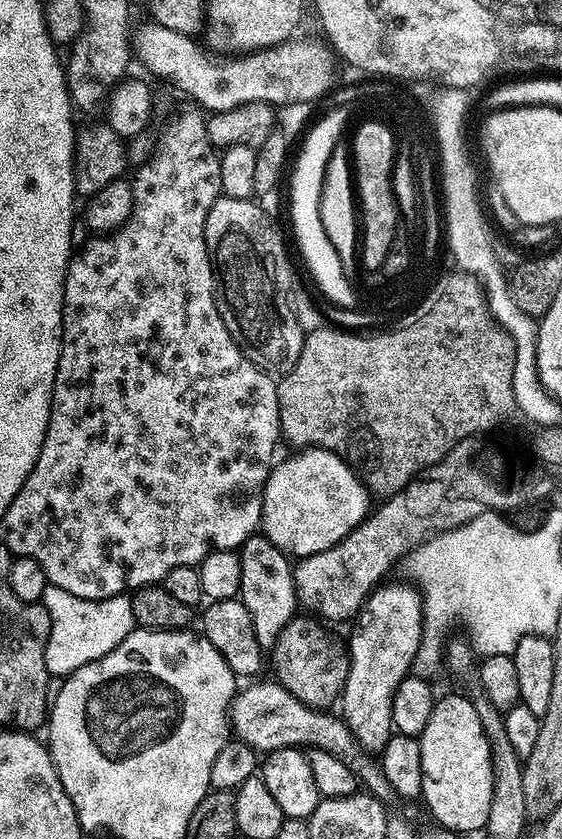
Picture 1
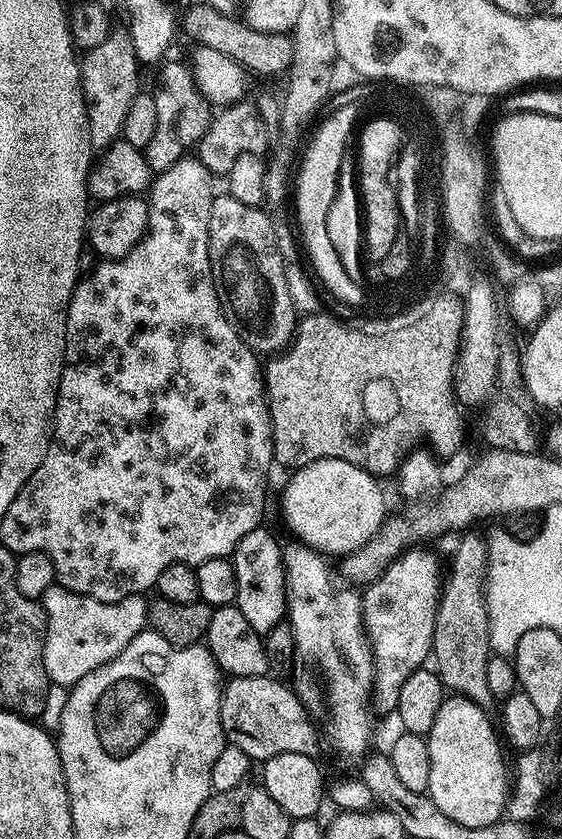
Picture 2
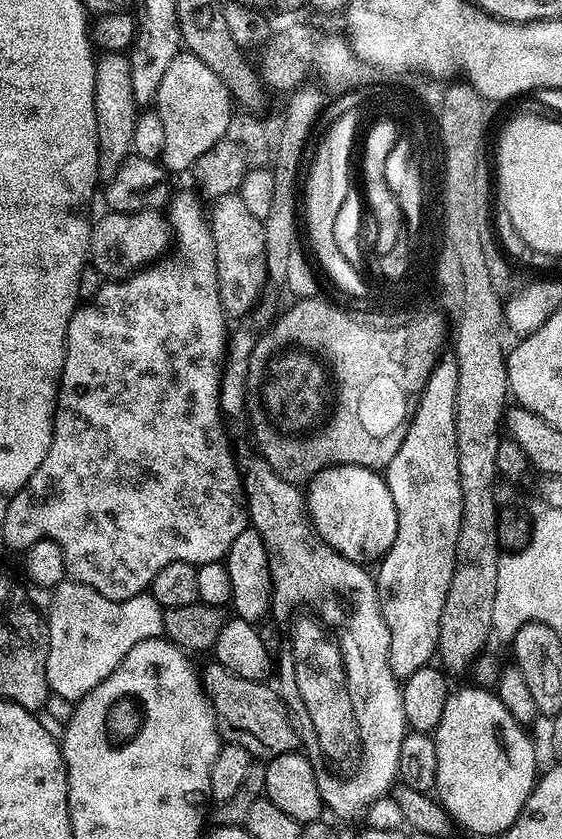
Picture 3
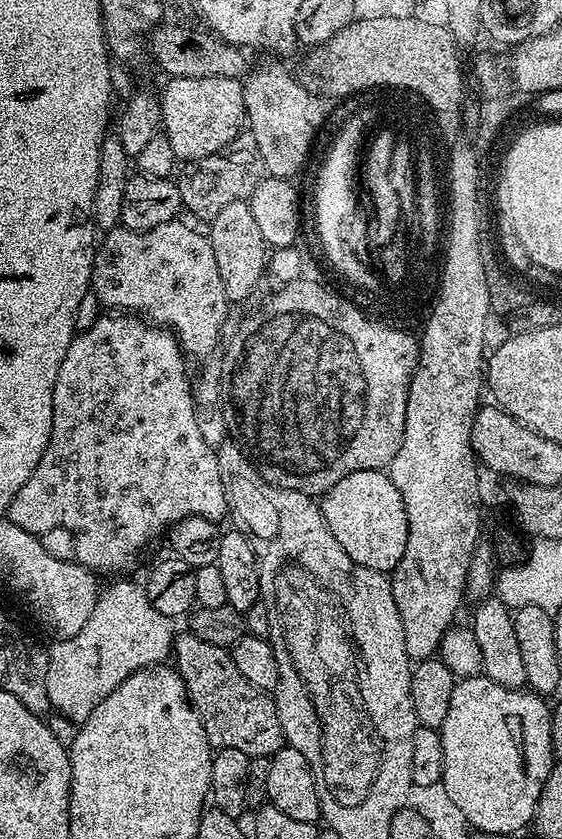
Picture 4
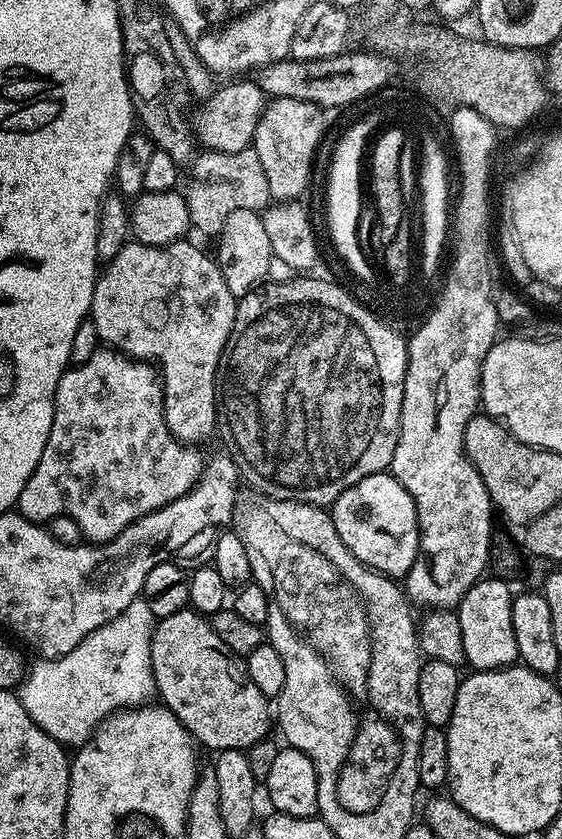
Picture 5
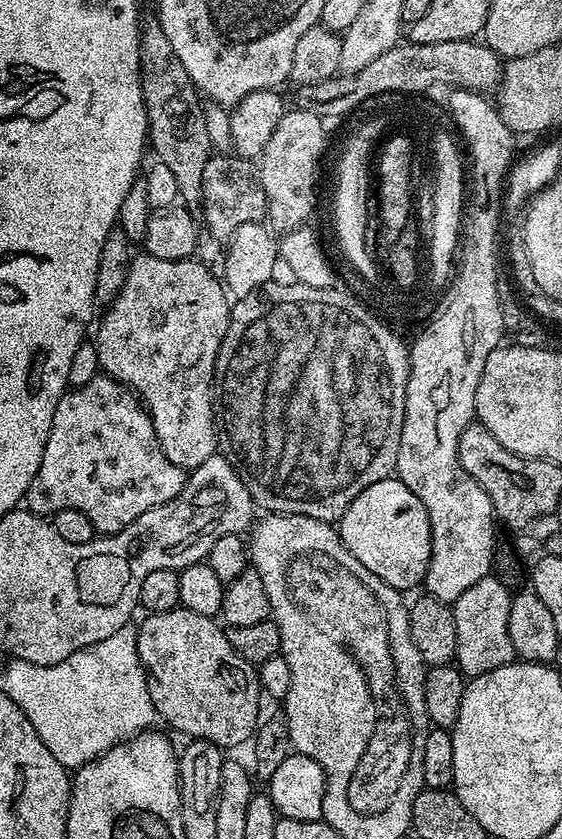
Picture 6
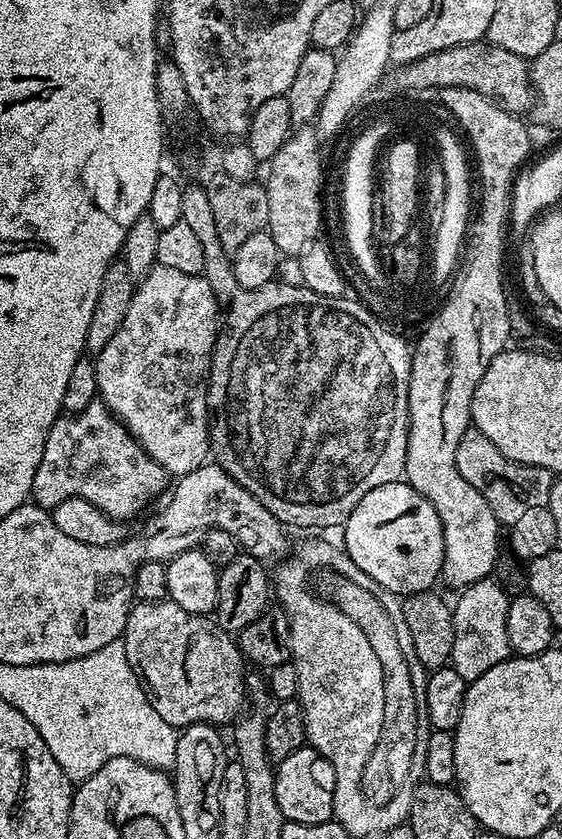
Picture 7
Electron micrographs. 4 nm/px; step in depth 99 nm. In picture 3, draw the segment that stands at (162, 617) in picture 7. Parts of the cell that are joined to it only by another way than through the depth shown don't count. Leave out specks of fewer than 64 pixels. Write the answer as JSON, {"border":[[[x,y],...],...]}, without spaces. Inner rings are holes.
{"border":[[[217,662],[206,665],[204,672],[202,668],[202,685],[205,696],[212,704],[216,730],[223,743],[242,746],[242,750],[264,762],[297,747],[298,741],[292,721],[289,720],[288,712],[280,700],[280,693],[275,687],[267,688],[267,683],[236,677]]]}

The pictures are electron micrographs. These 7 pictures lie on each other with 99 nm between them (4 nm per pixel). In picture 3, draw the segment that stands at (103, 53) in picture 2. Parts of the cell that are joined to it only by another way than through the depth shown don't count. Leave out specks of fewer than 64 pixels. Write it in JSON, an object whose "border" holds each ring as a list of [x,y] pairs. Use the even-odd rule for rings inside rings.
{"border":[[[104,54],[96,61],[94,110],[98,118],[98,174],[104,182],[118,174],[118,166],[122,166],[122,162],[132,152],[138,107],[131,85],[128,61],[129,57],[124,54]]]}

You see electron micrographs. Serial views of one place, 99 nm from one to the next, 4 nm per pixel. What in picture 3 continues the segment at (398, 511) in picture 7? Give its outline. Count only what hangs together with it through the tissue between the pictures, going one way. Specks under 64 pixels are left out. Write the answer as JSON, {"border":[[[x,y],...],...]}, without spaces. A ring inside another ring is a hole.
{"border":[[[334,464],[326,470],[322,470],[306,485],[306,499],[308,501],[308,514],[312,521],[313,528],[321,536],[325,542],[334,550],[338,550],[338,554],[344,556],[348,564],[363,564],[365,566],[375,565],[383,560],[384,555],[390,550],[390,546],[394,546],[396,535],[398,534],[398,514],[394,510],[394,498],[390,498],[390,490],[388,489],[388,481],[379,471],[371,468],[363,468],[362,466],[350,466],[349,464]]]}

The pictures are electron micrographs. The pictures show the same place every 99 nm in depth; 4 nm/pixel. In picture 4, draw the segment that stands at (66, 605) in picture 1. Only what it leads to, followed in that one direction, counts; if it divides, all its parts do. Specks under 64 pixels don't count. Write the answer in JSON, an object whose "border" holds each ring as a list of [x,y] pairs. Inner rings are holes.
{"border":[[[120,580],[105,587],[86,624],[73,636],[57,639],[48,652],[46,690],[53,709],[75,722],[90,718],[94,706],[130,674],[159,665],[167,656],[169,659],[174,648],[172,624],[173,617],[154,610],[143,583]]]}

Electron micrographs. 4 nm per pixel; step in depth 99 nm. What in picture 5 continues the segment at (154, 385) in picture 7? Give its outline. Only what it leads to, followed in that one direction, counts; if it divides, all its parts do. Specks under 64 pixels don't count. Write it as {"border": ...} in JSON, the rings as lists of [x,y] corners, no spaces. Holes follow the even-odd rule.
{"border":[[[181,238],[173,241],[172,244],[142,244],[139,242],[124,244],[122,250],[118,250],[118,254],[114,254],[114,258],[107,261],[103,265],[102,271],[97,275],[94,294],[92,295],[90,319],[97,326],[97,332],[105,345],[111,346],[133,358],[154,361],[158,365],[159,371],[162,373],[166,393],[164,398],[164,421],[167,422],[168,429],[178,440],[196,442],[192,440],[204,440],[215,428],[216,431],[218,428],[216,371],[220,365],[226,342],[230,338],[230,330],[234,326],[238,298],[234,294],[230,294],[230,289],[226,287],[226,278],[222,278],[222,270],[216,264],[215,259],[209,253],[207,256],[202,249],[187,244],[186,241],[187,239]]]}

